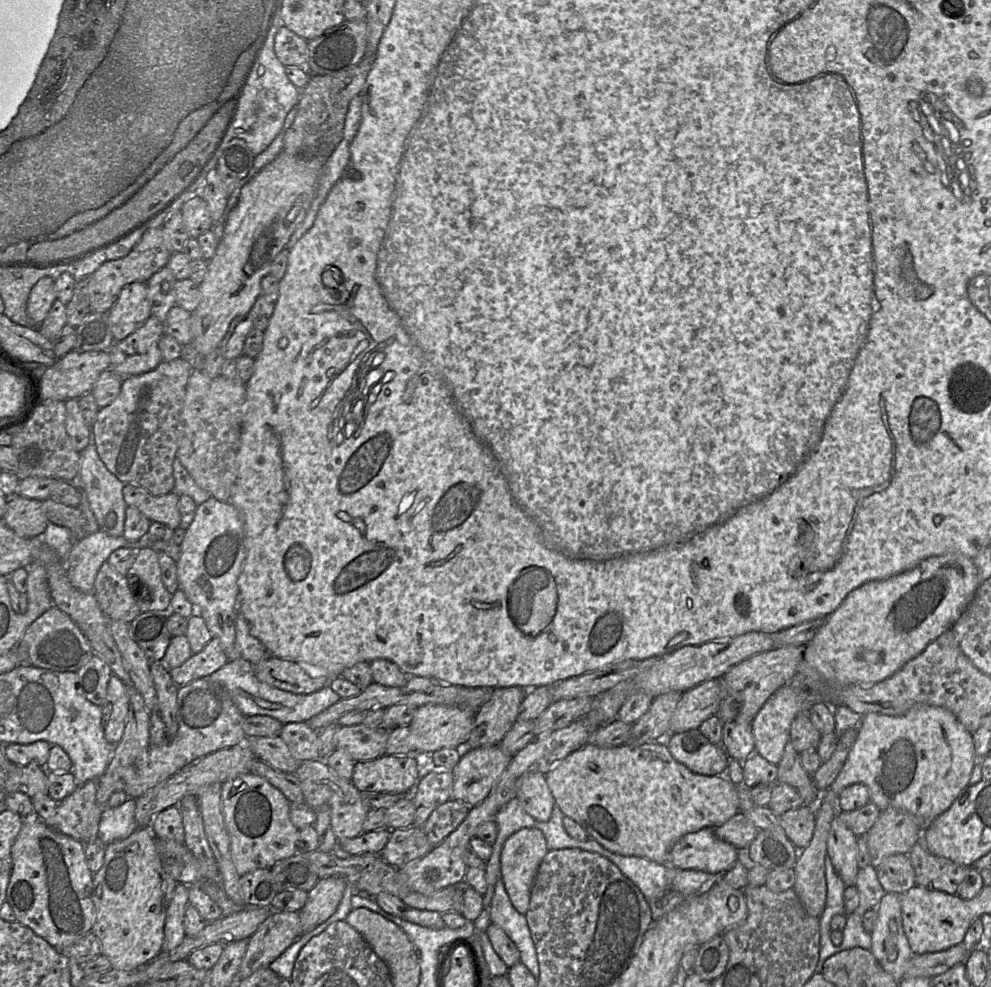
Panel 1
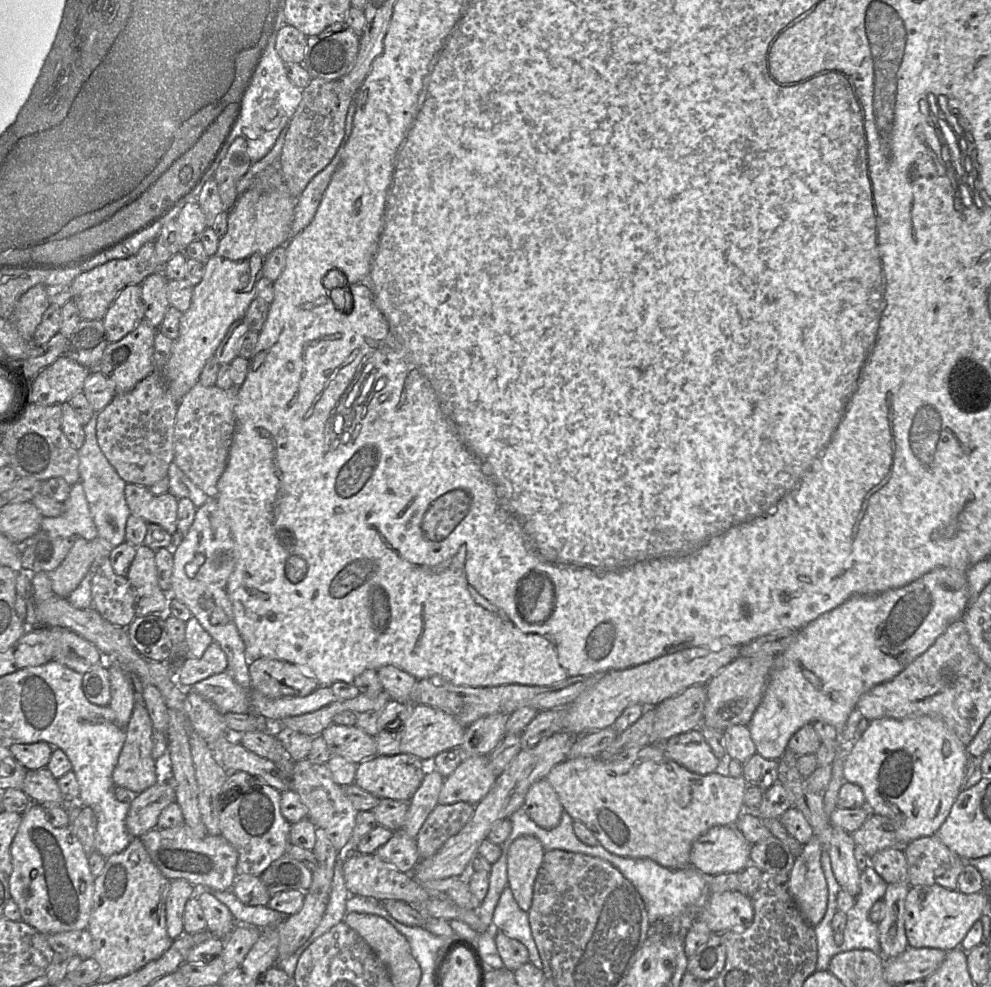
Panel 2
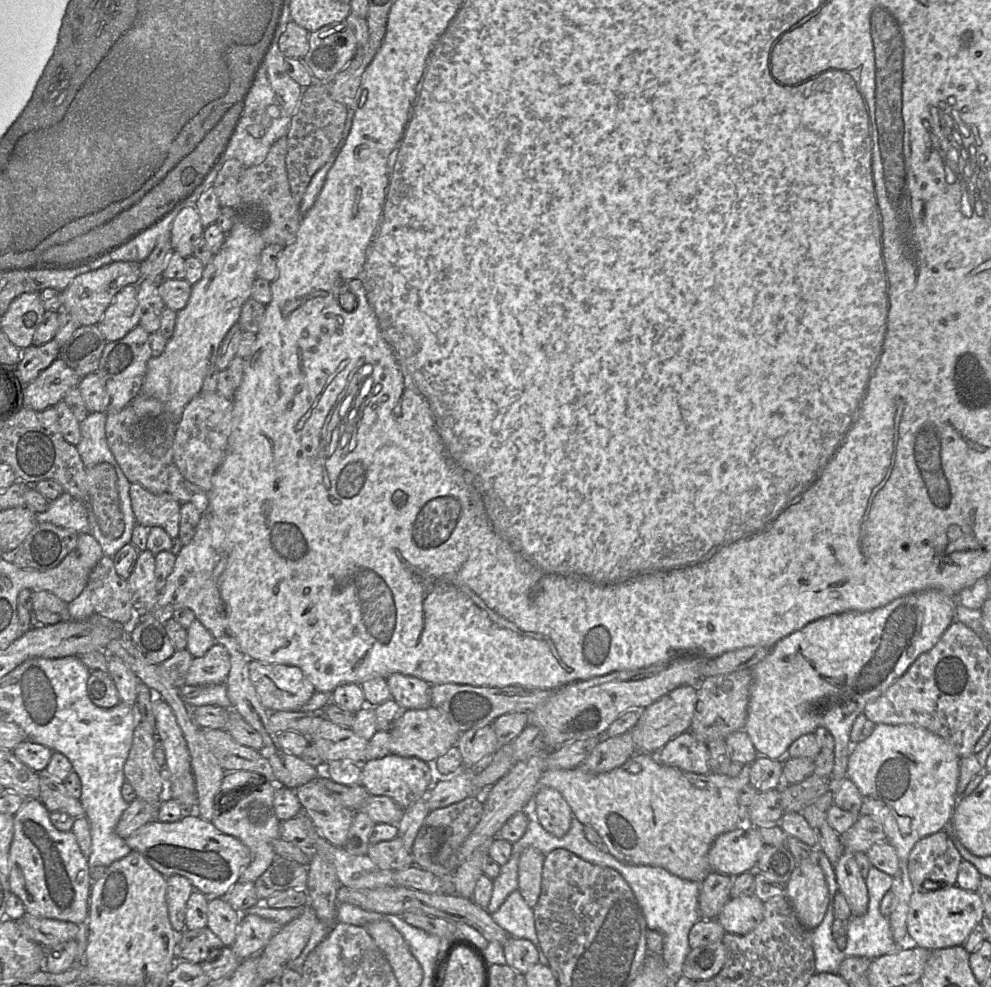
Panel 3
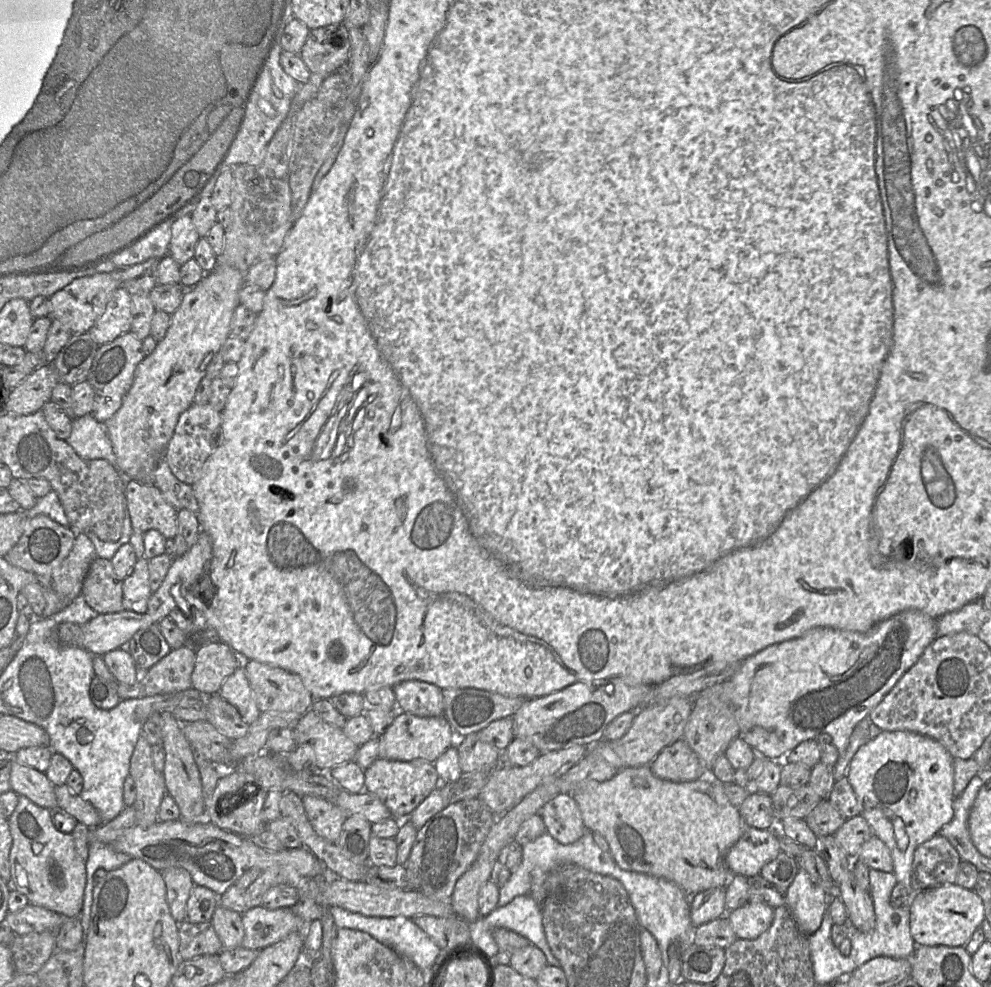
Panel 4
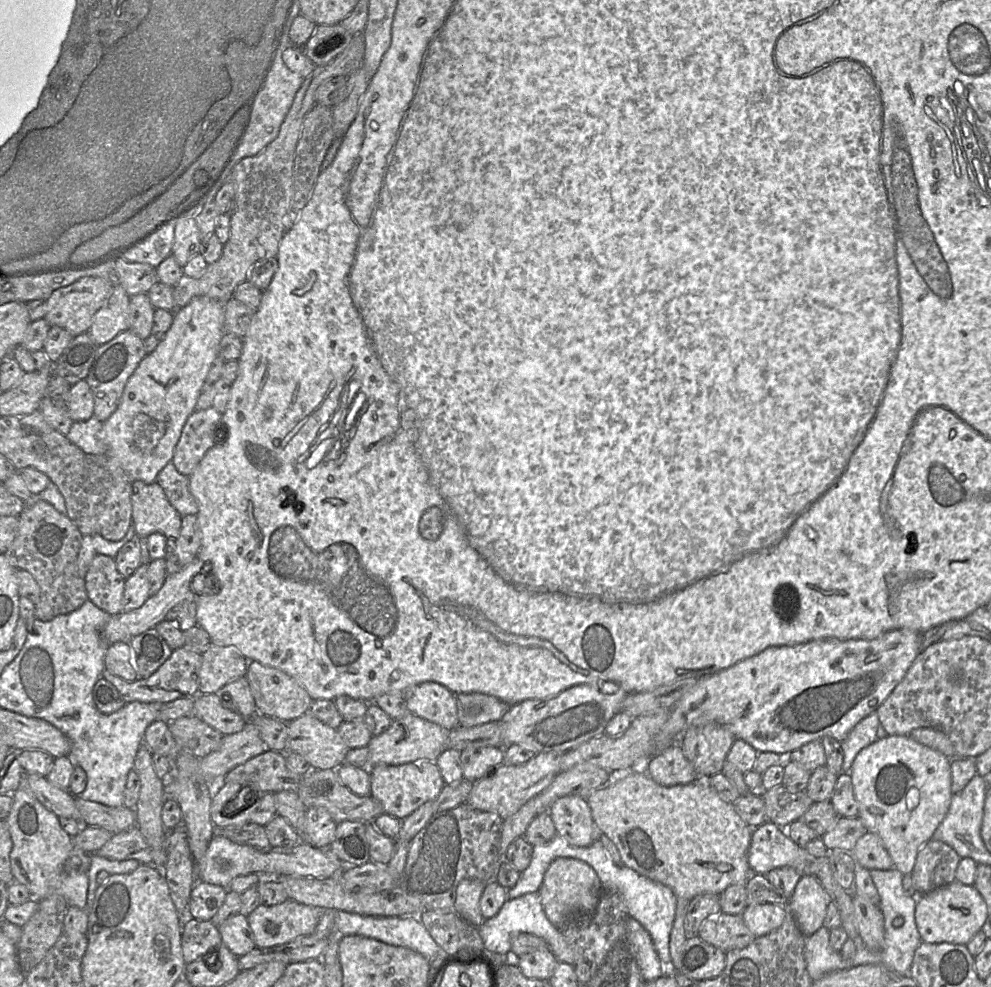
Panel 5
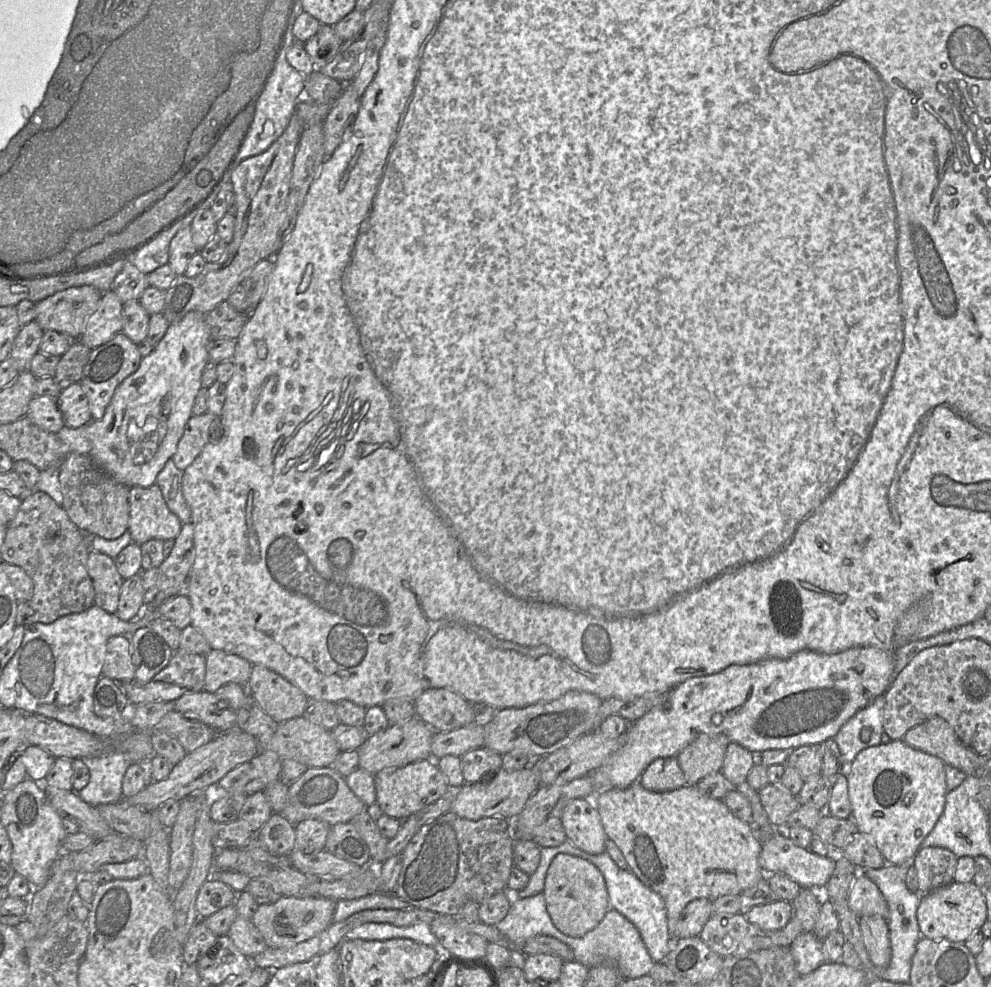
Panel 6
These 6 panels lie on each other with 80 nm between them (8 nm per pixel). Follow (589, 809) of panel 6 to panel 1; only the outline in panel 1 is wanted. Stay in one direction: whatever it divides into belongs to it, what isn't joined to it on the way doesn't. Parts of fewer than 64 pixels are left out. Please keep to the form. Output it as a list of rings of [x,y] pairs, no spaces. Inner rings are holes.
[[[529,772],[520,778],[516,798],[529,815],[541,822],[550,819],[556,804],[545,775],[540,772]]]

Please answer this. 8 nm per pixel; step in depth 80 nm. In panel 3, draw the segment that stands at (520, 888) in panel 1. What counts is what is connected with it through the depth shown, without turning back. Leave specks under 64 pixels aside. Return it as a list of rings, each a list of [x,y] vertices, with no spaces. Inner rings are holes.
[[[534,847],[525,848],[518,861],[518,891],[531,908],[539,900],[541,892],[544,855]]]

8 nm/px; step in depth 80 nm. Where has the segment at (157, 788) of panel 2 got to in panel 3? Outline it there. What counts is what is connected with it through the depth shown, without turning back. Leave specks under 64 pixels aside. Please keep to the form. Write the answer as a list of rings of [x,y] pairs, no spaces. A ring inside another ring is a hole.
[[[136,797],[135,800],[129,803],[128,808],[120,817],[116,826],[117,834],[126,839],[146,823],[157,819],[160,805],[161,801],[147,802]]]

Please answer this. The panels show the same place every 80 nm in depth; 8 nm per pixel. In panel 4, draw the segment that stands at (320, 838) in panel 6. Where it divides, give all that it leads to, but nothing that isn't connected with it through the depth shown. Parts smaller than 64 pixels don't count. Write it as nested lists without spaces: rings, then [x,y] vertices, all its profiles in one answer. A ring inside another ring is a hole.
[[[302,797],[307,818],[314,831],[323,839],[335,843],[348,814],[333,801],[316,797]]]

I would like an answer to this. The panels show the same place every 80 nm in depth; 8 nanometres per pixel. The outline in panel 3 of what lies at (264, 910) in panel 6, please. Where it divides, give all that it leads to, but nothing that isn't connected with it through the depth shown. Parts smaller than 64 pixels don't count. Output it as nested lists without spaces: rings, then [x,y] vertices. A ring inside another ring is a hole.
[[[255,914],[242,915],[231,949],[241,960],[255,956],[281,927]]]

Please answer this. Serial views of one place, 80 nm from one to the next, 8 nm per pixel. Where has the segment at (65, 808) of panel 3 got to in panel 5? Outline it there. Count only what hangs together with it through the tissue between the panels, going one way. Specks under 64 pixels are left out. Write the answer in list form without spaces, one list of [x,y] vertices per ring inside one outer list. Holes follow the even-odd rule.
[[[78,796],[75,797],[75,804],[81,814],[83,826],[102,827],[113,834],[136,826],[134,809],[124,805],[111,807]]]

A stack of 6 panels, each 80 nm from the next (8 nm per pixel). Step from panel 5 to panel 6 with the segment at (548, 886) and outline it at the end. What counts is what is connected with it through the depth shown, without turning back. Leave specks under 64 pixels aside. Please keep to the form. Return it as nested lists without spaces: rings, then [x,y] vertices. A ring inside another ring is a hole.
[[[559,853],[551,861],[542,891],[554,926],[570,937],[581,937],[594,929],[610,909],[605,880],[599,869],[577,856]]]

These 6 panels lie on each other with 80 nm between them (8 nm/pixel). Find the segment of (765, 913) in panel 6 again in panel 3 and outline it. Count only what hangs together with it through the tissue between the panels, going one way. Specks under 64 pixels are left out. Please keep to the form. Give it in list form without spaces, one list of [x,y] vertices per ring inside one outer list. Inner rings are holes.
[[[754,894],[730,897],[716,917],[726,933],[745,935],[763,919],[763,902]]]

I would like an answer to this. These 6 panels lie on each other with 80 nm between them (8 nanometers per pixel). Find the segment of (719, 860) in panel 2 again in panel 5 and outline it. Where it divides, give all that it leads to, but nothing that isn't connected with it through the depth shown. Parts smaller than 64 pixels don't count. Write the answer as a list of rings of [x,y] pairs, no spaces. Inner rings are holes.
[[[772,822],[753,828],[747,852],[752,873],[766,875],[769,871],[789,866],[801,875],[812,874],[812,857],[805,847],[796,844],[785,829]]]

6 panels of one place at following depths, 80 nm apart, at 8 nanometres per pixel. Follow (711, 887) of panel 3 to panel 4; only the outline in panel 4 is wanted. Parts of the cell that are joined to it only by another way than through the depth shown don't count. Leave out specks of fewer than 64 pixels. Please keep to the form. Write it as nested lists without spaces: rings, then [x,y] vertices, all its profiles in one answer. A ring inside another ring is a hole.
[[[715,887],[690,897],[690,918],[693,928],[726,915],[726,887]]]

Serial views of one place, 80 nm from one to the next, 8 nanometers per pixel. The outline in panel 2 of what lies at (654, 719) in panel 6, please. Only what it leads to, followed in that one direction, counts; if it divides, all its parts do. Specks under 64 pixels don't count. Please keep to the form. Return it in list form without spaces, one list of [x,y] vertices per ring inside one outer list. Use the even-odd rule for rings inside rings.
[[[939,567],[906,586],[876,595],[853,596],[805,625],[798,630],[795,641],[784,652],[775,656],[766,691],[748,724],[756,753],[768,760],[779,760],[786,751],[790,738],[804,725],[819,720],[832,725],[838,733],[838,754],[832,763],[831,780],[823,793],[824,810],[830,816],[838,807],[838,794],[845,782],[845,747],[842,747],[841,733],[859,698],[874,686],[897,676],[927,651],[950,624],[962,620],[968,606],[966,571]]]

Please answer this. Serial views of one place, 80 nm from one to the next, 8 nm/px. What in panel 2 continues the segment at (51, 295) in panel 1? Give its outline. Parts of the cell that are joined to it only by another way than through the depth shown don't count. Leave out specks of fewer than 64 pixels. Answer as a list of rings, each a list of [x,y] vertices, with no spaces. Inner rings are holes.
[[[36,285],[29,289],[20,298],[11,319],[9,319],[20,335],[28,341],[32,341],[45,311],[50,306],[47,287]]]

